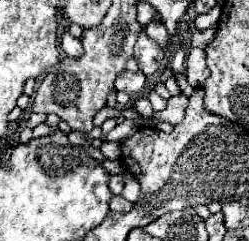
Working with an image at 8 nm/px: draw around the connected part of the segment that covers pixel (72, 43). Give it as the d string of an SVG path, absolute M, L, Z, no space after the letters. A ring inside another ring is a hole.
M64 33L62 35L62 49L72 59L76 59L78 55L82 55L82 43L76 37L72 37L70 33Z

